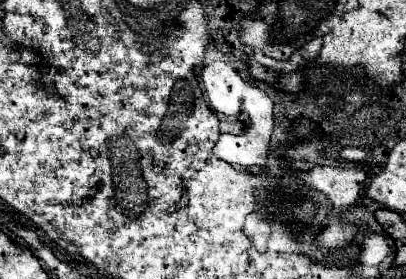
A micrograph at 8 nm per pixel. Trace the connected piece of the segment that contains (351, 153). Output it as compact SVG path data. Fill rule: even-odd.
M346 146L338 152L340 158L348 160L348 162L364 162L366 160L366 152L360 150L360 148L354 148L354 146Z

